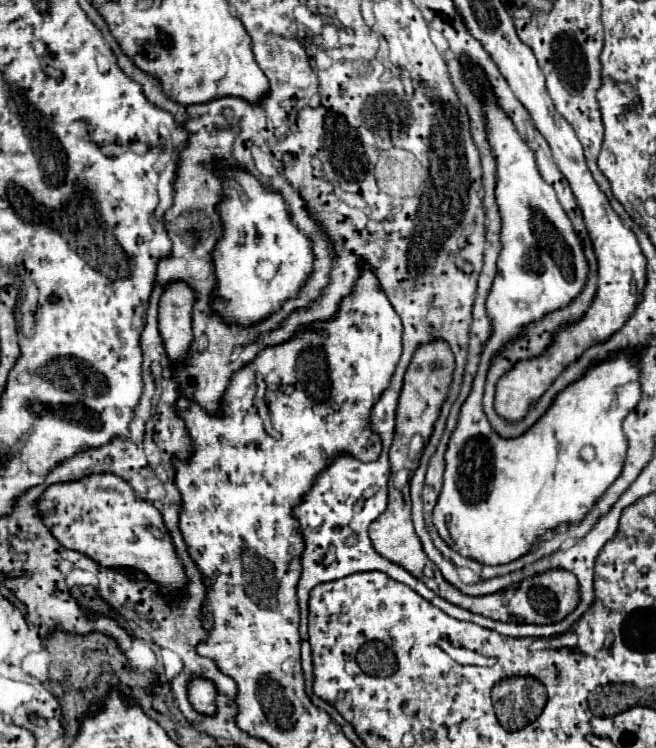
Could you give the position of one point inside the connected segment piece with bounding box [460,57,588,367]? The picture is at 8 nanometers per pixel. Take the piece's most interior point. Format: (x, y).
(541, 267)

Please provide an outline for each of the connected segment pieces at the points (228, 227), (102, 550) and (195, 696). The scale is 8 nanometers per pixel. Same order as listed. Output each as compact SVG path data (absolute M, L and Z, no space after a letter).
M242 169L216 171L226 177L226 183L224 201L218 205L224 237L212 253L218 277L212 307L228 323L250 325L280 309L304 285L312 273L312 247L308 237L294 227L280 193L268 191L254 175Z
M92 473L78 481L50 485L36 501L36 509L62 547L80 551L106 567L144 571L164 593L184 589L188 579L160 511L148 501L136 499L134 489L122 477Z
M196 679L190 683L190 701L196 711L204 715L216 713L216 687L208 679Z

